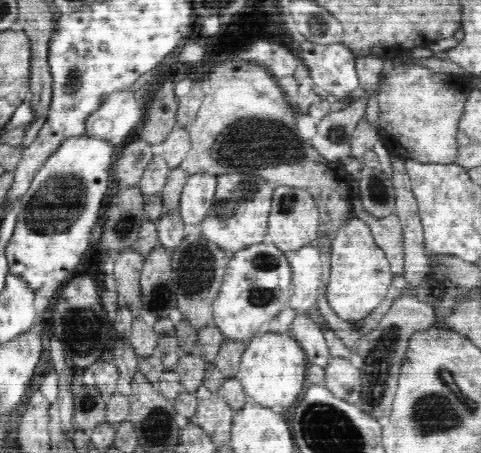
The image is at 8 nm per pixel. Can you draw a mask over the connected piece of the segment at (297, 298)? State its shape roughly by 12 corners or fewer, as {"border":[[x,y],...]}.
{"border":[[315,244],[285,254],[290,307],[325,327],[317,299],[321,253]]}

